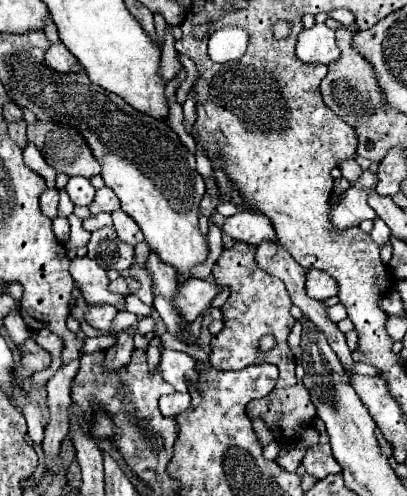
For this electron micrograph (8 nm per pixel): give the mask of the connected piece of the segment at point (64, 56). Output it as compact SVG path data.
M58 40L50 46L46 52L46 64L52 66L56 72L78 72L80 64L78 60L70 54L70 50Z

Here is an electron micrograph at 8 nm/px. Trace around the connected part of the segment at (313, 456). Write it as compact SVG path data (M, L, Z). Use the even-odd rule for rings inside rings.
M329 444L308 448L302 464L306 466L306 472L318 480L326 478L328 474L340 474L340 464L336 464Z

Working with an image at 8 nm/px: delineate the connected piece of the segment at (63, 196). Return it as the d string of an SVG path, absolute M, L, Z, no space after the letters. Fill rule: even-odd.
M65 189L58 190L59 191L59 204L58 204L58 216L62 216L62 218L68 218L70 214L72 214L74 209L74 204L70 200L68 194Z

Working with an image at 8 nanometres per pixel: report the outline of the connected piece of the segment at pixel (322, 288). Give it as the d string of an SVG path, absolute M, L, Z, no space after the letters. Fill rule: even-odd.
M308 270L306 294L314 300L326 300L326 298L338 294L338 284L332 276L328 276L322 270Z

